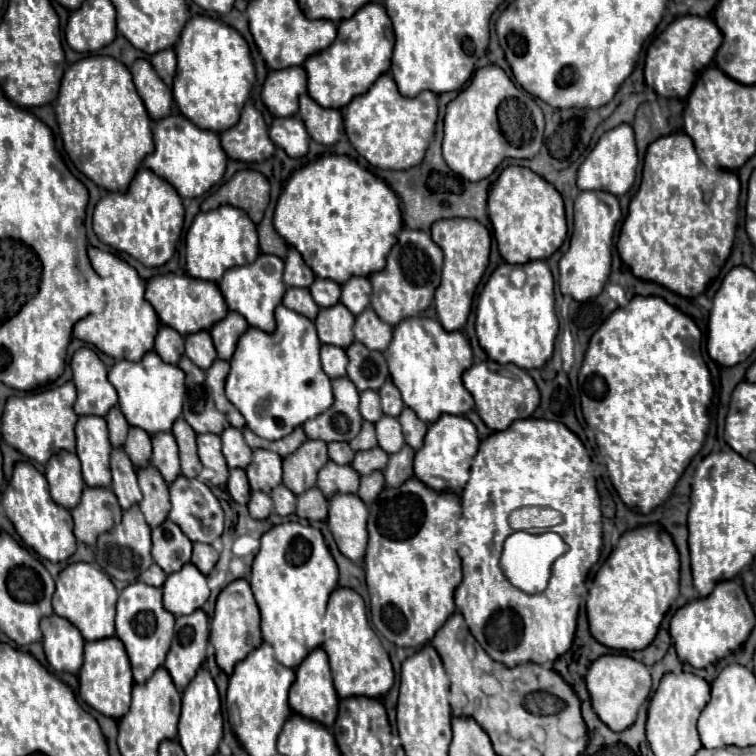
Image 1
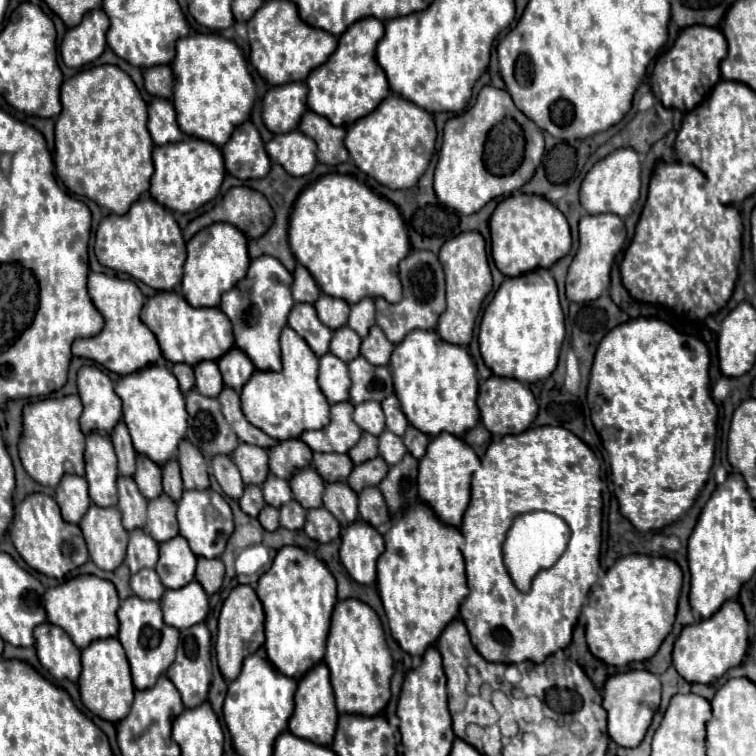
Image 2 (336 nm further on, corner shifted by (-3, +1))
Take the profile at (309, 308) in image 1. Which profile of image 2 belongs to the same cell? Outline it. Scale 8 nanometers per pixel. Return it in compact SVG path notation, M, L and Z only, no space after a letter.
M296 303L288 317L288 325L310 345L310 349L318 357L328 353L332 331L328 327L324 327L324 323L320 323L316 309L312 305Z

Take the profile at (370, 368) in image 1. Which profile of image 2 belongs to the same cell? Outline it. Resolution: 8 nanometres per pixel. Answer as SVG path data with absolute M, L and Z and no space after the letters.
M356 357L348 363L350 369L350 399L352 403L364 401L382 401L394 393L392 373L388 367L376 367L368 363L364 357Z

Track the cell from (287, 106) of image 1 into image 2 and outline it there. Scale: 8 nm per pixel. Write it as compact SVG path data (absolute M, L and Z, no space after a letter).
M304 83L272 87L262 101L264 125L276 135L280 131L294 131L306 111L306 95L308 87Z

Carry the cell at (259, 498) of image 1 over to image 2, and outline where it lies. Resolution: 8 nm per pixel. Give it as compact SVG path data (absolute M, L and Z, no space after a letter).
M266 505L266 507L260 511L258 521L260 521L260 525L262 525L266 531L276 531L276 529L280 527L280 511L274 509L274 507L270 507L270 505Z

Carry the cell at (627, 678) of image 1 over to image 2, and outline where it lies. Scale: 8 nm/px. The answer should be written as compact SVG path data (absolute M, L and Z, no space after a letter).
M628 671L612 675L604 685L604 709L608 711L608 733L622 747L638 747L660 705L660 681L650 671Z

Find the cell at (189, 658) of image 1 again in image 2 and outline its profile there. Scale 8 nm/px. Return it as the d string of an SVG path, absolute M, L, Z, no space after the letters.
M204 623L182 629L182 641L168 677L182 695L184 707L196 707L208 699L210 689L210 631Z

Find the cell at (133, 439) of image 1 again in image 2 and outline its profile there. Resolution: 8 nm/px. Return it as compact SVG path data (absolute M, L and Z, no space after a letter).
M138 457L136 459L136 473L134 481L140 489L140 493L146 499L156 499L156 495L162 493L162 471L156 463L152 463L148 457Z

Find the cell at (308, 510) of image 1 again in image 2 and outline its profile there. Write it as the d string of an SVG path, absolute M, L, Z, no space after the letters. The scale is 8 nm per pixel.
M320 507L320 509L308 509L304 531L306 531L306 535L310 539L314 539L318 543L338 541L338 537L340 537L340 525L338 525L338 521L324 507Z

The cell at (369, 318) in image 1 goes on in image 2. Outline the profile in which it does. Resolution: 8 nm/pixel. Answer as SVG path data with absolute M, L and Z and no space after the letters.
M374 325L370 329L370 335L362 339L360 355L366 357L372 365L388 365L392 351L394 351L394 345L386 339L386 335L378 325Z

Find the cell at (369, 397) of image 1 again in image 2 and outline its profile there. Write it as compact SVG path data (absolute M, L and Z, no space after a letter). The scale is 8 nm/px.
M376 401L354 405L352 419L356 421L356 425L362 431L366 431L370 435L378 437L384 431L384 411L382 411L380 403L376 403Z

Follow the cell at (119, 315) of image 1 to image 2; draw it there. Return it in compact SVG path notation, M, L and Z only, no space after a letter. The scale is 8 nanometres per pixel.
M90 273L88 293L90 293L94 307L104 317L104 329L94 337L76 339L72 343L72 353L76 357L84 357L94 363L100 363L102 367L118 375L130 375L132 371L158 363L158 359L162 357L158 341L138 317L144 305L144 295L140 293L140 289L132 281L126 281L126 279L108 277L104 273Z

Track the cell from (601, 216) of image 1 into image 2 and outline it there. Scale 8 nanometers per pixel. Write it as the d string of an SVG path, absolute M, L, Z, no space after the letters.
M586 215L580 219L580 247L566 275L566 297L574 303L598 299L610 285L610 271L626 241L626 227L618 215Z

